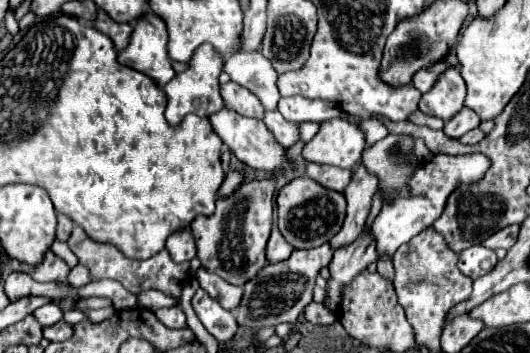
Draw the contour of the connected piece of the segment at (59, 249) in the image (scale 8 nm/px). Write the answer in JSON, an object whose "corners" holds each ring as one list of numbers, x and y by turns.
{"corners":[[54,242,52,244,52,252,58,256,58,258,64,258,64,262,68,262,68,266,70,268,74,268,78,262,76,262,76,256,72,254,72,250,68,248,68,244,64,244,64,242]]}

